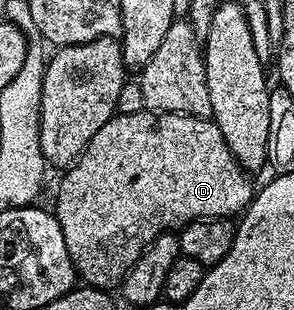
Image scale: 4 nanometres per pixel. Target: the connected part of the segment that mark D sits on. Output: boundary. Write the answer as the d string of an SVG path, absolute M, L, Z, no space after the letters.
M151 110L138 114L117 114L110 117L106 126L102 126L102 130L98 130L98 134L94 134L94 138L90 138L86 150L76 159L76 163L61 176L64 177L61 178L60 189L56 192L54 214L62 226L62 238L66 238L66 250L70 254L72 265L76 267L77 277L85 285L105 290L112 290L115 284L116 287L123 285L125 274L136 265L138 258L154 242L154 238L158 238L164 232L184 228L196 220L235 217L241 210L247 209L254 195L253 177L240 167L234 154L230 154L230 146L226 146L226 142L222 138L222 130L218 130L218 126L210 118L157 114Z

